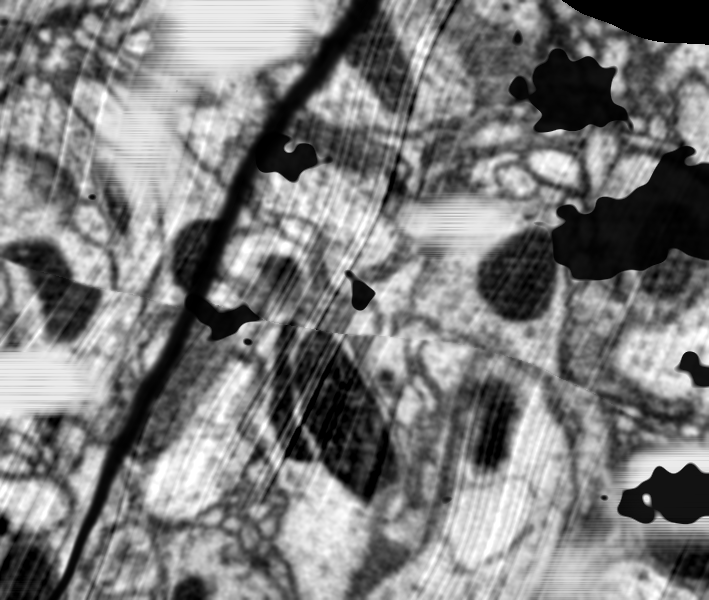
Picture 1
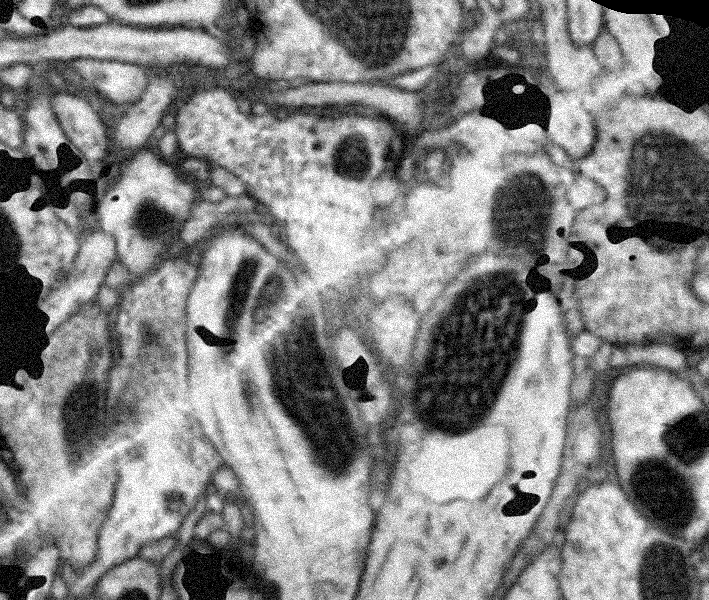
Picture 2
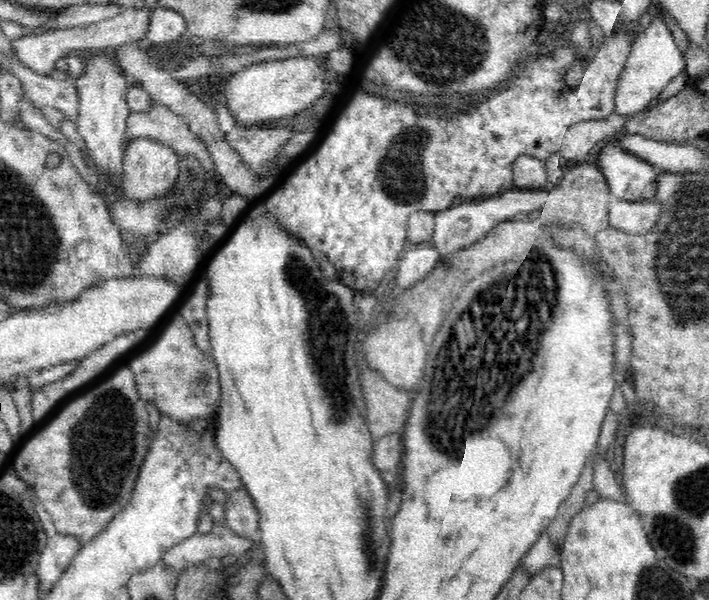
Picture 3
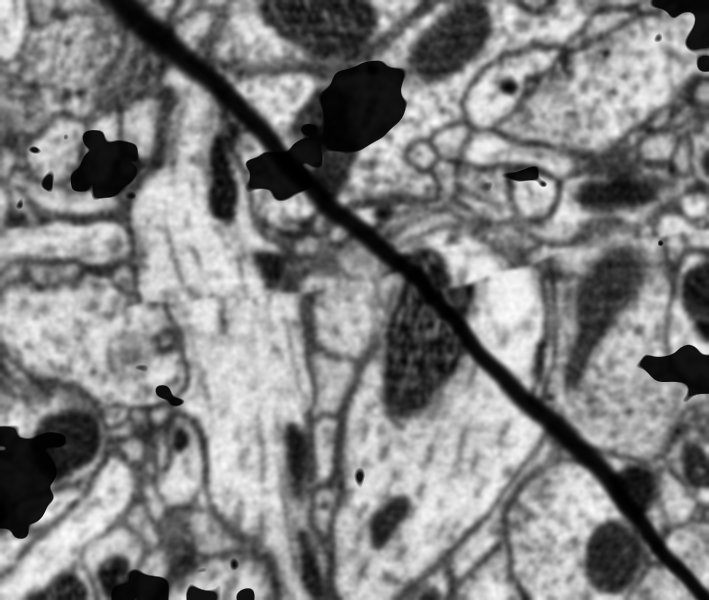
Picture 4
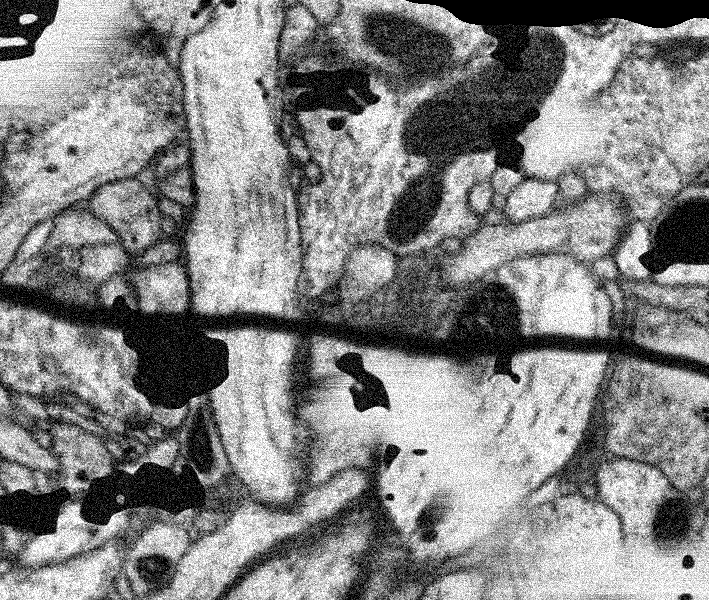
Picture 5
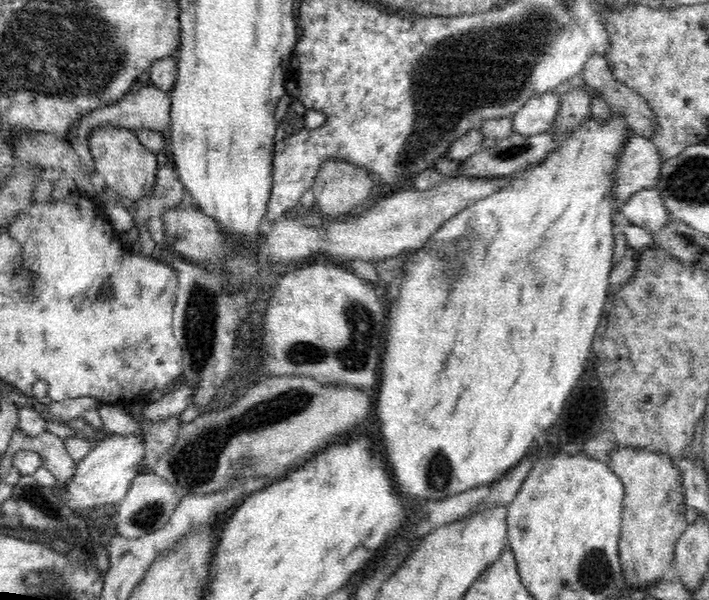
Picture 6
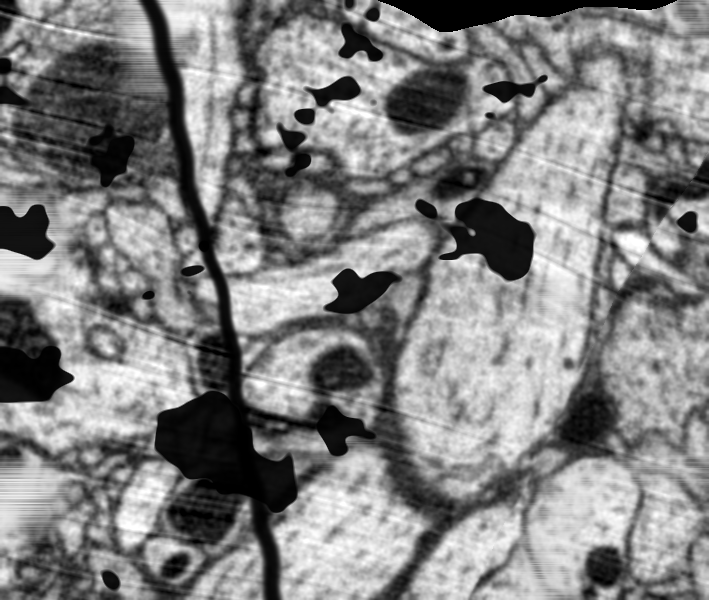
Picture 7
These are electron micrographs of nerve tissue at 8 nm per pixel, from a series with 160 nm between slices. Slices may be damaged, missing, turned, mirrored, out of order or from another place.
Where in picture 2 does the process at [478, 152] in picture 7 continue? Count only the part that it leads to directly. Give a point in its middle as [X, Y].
[585, 4]

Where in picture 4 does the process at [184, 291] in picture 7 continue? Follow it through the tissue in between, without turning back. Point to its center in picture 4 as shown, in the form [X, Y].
[54, 156]

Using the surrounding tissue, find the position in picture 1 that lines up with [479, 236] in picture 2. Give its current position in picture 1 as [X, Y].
[477, 275]

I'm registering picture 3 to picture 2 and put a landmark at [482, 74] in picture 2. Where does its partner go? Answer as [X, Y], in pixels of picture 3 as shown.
[541, 118]

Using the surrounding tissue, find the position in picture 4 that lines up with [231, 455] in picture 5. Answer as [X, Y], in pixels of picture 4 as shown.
[213, 420]

